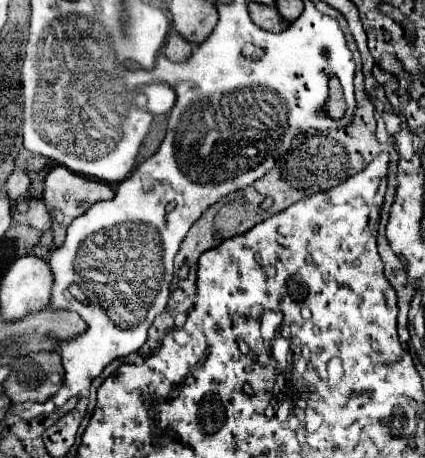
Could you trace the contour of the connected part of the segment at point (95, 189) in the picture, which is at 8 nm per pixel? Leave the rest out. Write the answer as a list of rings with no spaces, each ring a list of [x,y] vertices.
[[[57,165],[55,169],[49,171],[47,179],[45,179],[45,193],[43,193],[43,201],[47,205],[47,211],[53,217],[53,235],[55,235],[55,245],[61,247],[67,235],[67,227],[71,225],[71,221],[79,215],[83,215],[93,203],[97,201],[105,201],[105,199],[113,199],[115,191],[113,185],[103,183],[103,181],[95,181],[91,177],[85,175],[77,175],[73,171],[69,171],[67,167]]]

